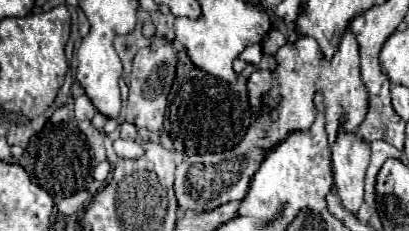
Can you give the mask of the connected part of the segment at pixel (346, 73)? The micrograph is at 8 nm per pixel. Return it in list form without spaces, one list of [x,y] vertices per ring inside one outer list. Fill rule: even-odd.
[[[351,28],[345,30],[337,52],[333,58],[325,58],[319,44],[311,36],[301,36],[295,44],[285,44],[275,54],[277,68],[275,68],[275,84],[273,90],[265,96],[263,106],[259,108],[259,118],[251,124],[247,136],[229,152],[219,154],[195,154],[185,158],[177,166],[175,176],[175,194],[179,202],[179,210],[211,210],[213,206],[221,206],[231,200],[241,200],[247,194],[249,178],[253,170],[257,170],[257,162],[261,162],[265,150],[275,146],[285,134],[293,130],[307,130],[315,116],[313,94],[317,90],[325,96],[325,116],[327,116],[327,134],[329,144],[337,136],[339,118],[345,116],[345,130],[353,132],[367,114],[369,108],[369,94],[361,80],[361,52],[359,42]]]

